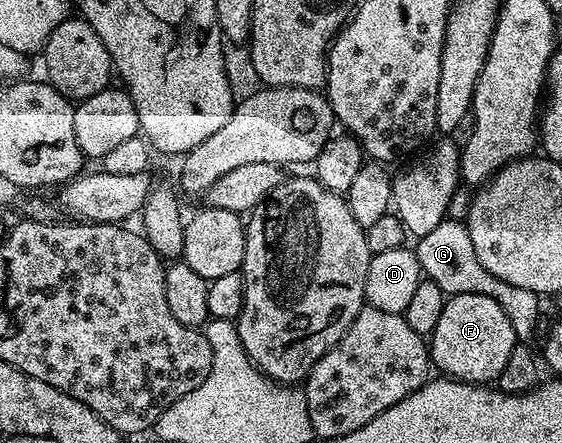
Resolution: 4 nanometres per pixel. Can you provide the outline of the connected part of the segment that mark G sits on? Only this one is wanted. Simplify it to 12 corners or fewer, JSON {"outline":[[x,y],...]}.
{"outline":[[464,221],[416,241],[424,277],[448,297],[487,295],[518,343],[534,340],[540,295],[487,272]]}

